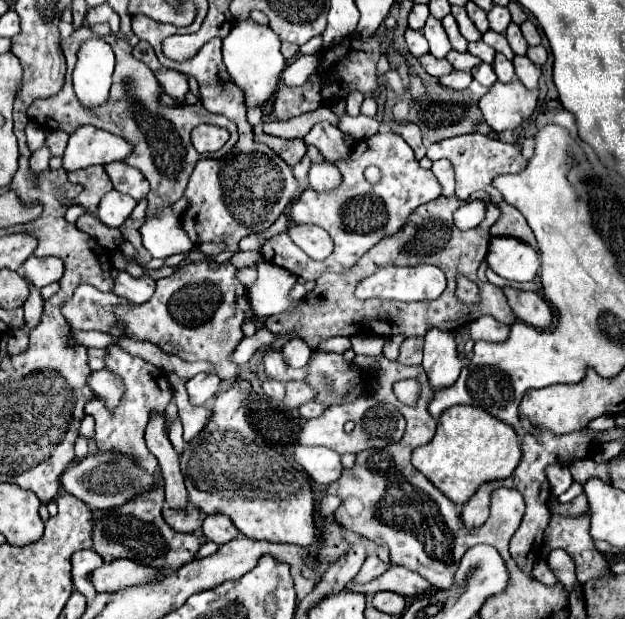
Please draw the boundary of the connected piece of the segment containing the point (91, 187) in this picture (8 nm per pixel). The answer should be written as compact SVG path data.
M102 165L86 167L82 171L70 171L68 173L68 181L70 183L82 183L84 191L76 199L68 199L66 193L62 189L58 189L58 201L60 203L68 203L68 205L80 205L90 215L96 215L98 203L100 203L102 195L112 189L110 177L106 175L106 171L104 171Z

